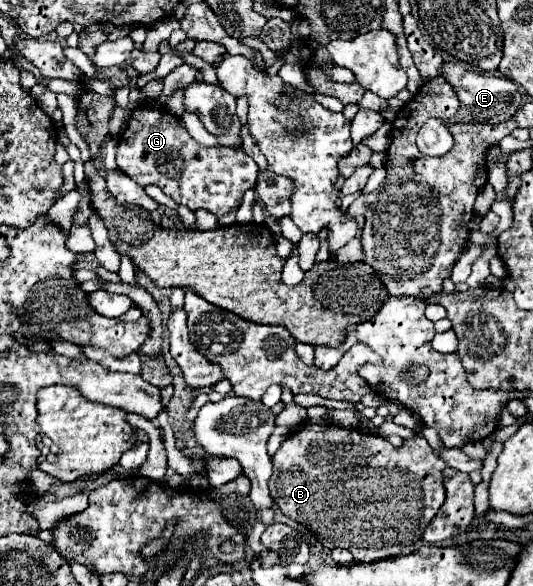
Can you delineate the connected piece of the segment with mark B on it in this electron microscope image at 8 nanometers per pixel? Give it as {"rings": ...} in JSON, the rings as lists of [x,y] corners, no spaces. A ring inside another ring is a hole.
{"rings":[[[332,423],[304,425],[300,431],[290,433],[290,437],[280,445],[272,457],[272,465],[268,487],[278,509],[286,517],[306,525],[322,547],[354,547],[354,557],[362,563],[396,557],[404,547],[418,543],[446,499],[442,471],[448,463],[434,455],[420,433],[412,439],[404,439],[404,445],[394,447],[378,435],[362,437],[356,429],[340,429]]]}

